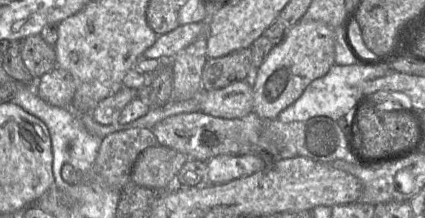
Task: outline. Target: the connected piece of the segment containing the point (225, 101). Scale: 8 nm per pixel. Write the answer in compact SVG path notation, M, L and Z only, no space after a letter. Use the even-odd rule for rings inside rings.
M244 80L229 84L228 86L199 92L200 112L225 119L242 118L252 112L253 109L253 88Z

